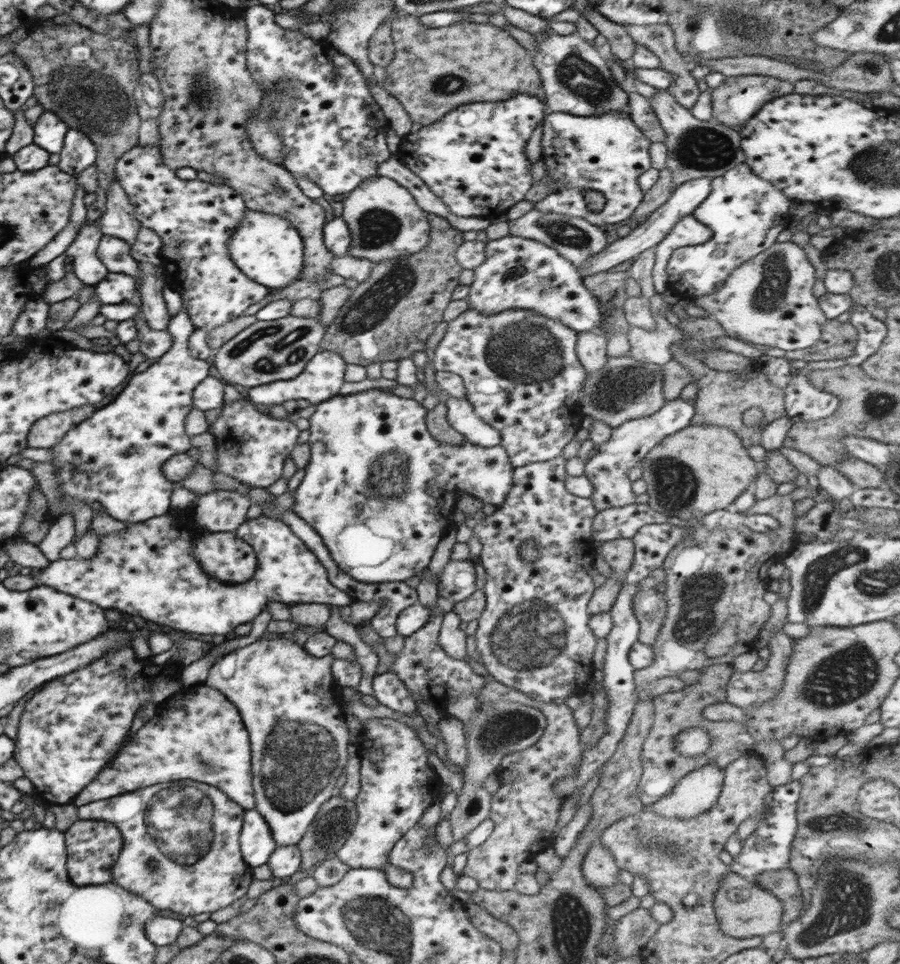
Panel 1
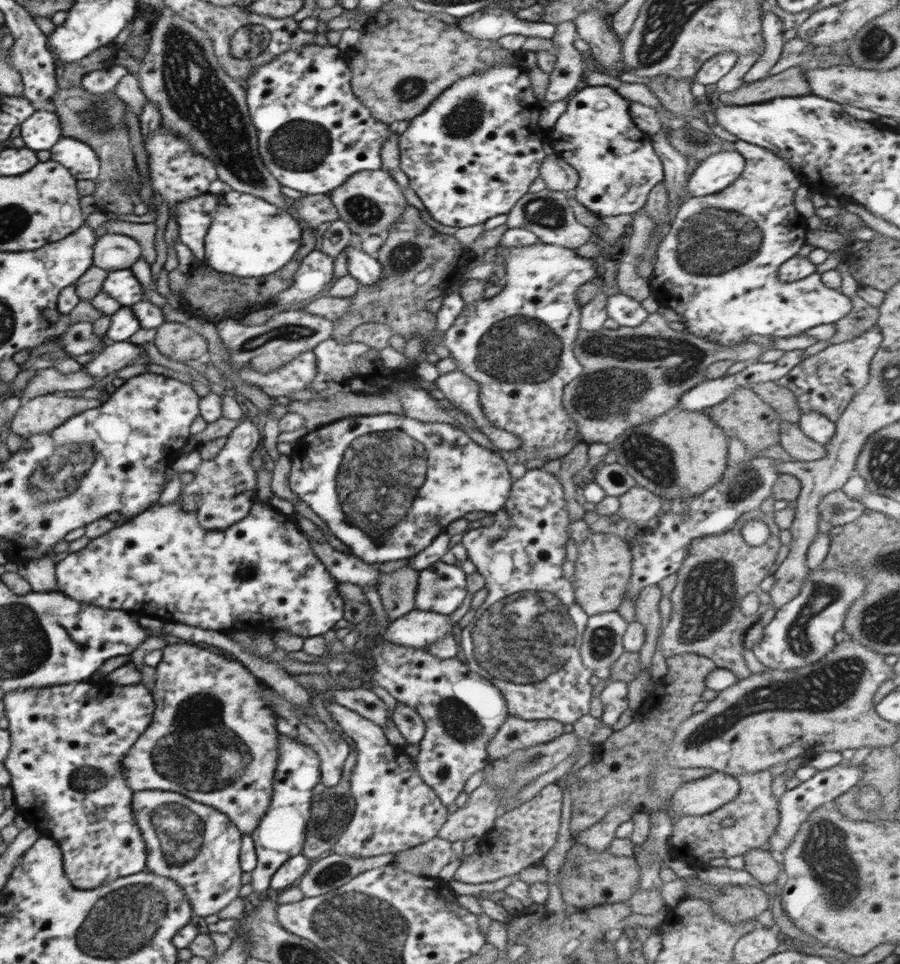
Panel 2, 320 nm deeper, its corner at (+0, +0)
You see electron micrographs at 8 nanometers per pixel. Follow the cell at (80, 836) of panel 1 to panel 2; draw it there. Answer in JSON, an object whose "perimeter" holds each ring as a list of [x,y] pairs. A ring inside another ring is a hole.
{"perimeter":[[[90,678],[80,683],[68,683],[56,686],[50,686],[38,689],[19,689],[5,693],[4,698],[5,717],[10,724],[7,729],[11,736],[11,747],[8,757],[3,764],[11,774],[9,786],[13,792],[13,804],[18,812],[23,815],[26,822],[30,822],[30,812],[42,812],[40,826],[46,832],[42,837],[49,837],[58,843],[63,854],[63,868],[67,874],[68,880],[76,887],[82,890],[92,890],[110,884],[118,877],[130,876],[146,870],[147,852],[145,841],[141,837],[141,832],[134,820],[131,798],[133,790],[128,786],[125,776],[121,770],[122,760],[126,757],[131,746],[144,733],[150,722],[152,722],[155,703],[151,693],[147,690],[144,682],[136,684],[127,684],[124,687],[112,686],[110,682],[92,682]]]}

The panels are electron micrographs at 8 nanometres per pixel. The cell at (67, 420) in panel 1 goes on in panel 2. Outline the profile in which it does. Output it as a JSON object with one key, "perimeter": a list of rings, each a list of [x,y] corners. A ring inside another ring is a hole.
{"perimeter":[[[48,393],[23,401],[8,424],[8,428],[27,439],[32,435],[54,431],[57,426],[64,424],[68,418],[76,416],[78,412],[99,406],[100,400],[60,397],[59,394]]]}

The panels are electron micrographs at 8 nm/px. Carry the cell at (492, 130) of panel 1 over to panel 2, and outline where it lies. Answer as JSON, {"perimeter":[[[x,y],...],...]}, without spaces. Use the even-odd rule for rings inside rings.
{"perimeter":[[[494,65],[488,68],[487,71],[457,80],[452,86],[441,92],[441,95],[434,99],[423,113],[410,120],[407,129],[402,134],[399,134],[398,137],[399,167],[408,177],[409,186],[424,203],[424,207],[428,210],[432,219],[444,226],[456,228],[467,228],[468,226],[476,226],[476,224],[484,224],[490,218],[500,214],[508,214],[514,204],[517,203],[517,200],[528,192],[530,184],[539,177],[540,167],[543,160],[547,157],[542,149],[544,143],[543,131],[541,131],[539,126],[539,114],[541,113],[542,104],[533,94],[534,90],[530,84],[529,70],[518,65]]]}

